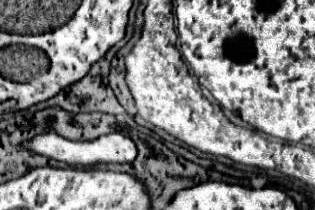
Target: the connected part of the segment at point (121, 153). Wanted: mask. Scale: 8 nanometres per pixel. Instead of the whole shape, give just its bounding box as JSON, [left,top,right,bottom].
[28,133,136,165]

